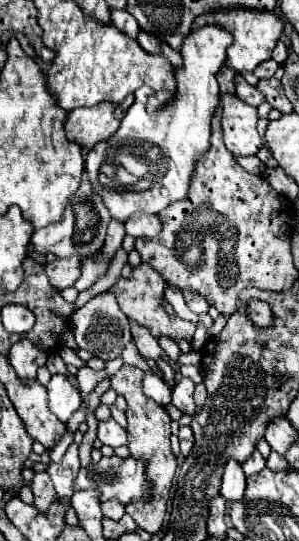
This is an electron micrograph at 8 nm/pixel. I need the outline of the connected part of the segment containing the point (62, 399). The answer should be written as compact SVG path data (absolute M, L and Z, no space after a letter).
M55 374L47 384L47 392L49 392L49 410L61 422L67 422L71 414L77 412L81 406L79 390L67 380L65 374Z

